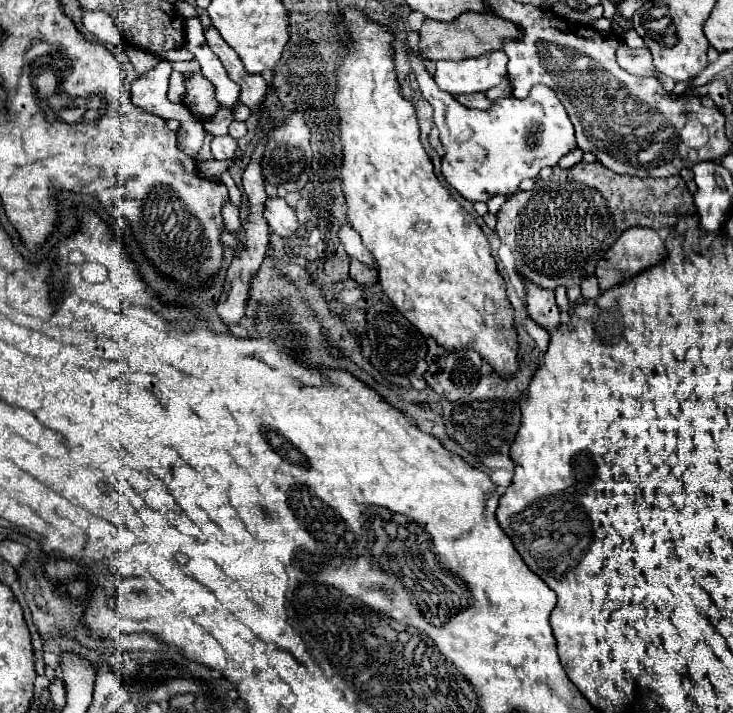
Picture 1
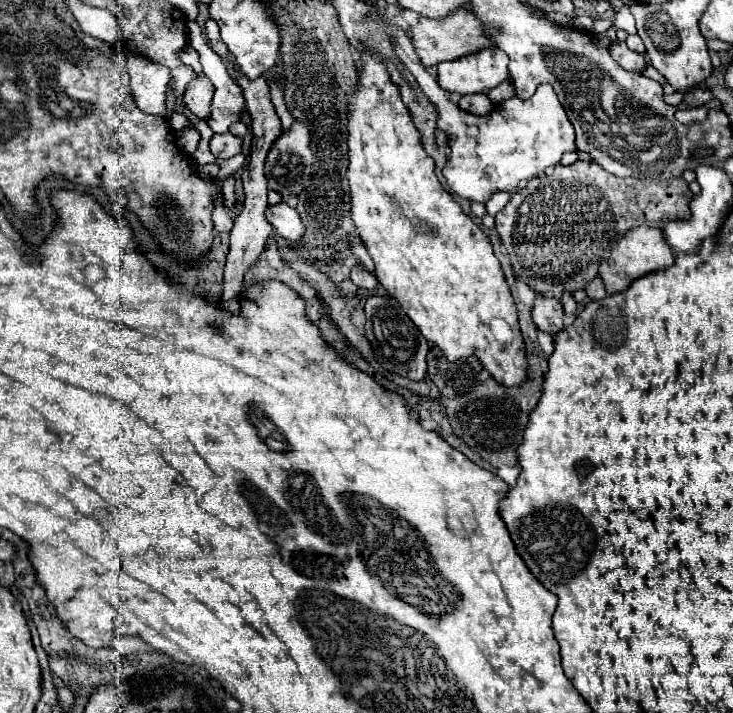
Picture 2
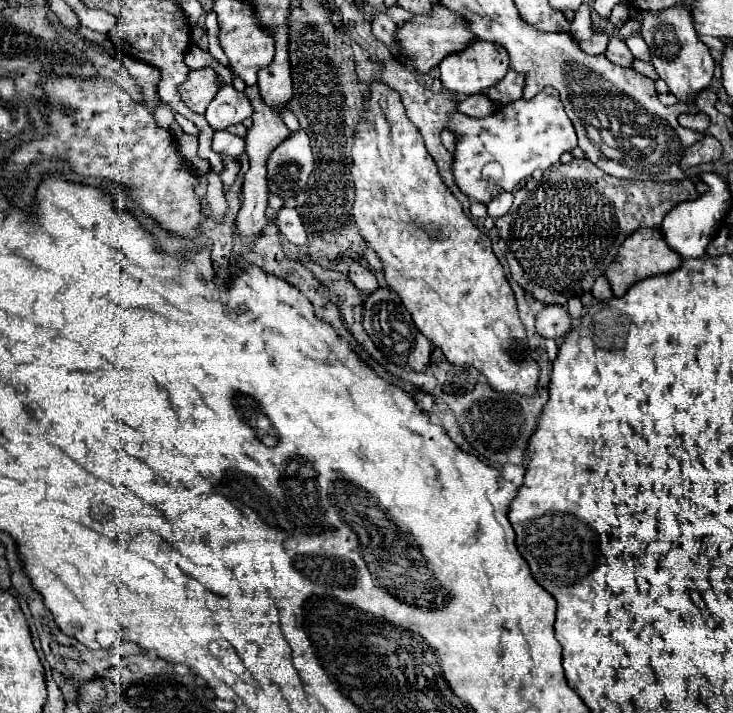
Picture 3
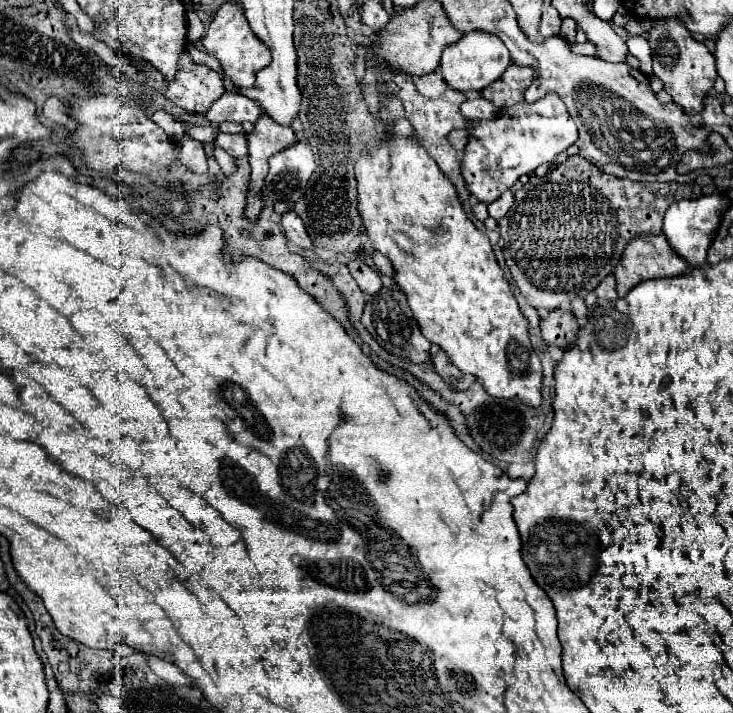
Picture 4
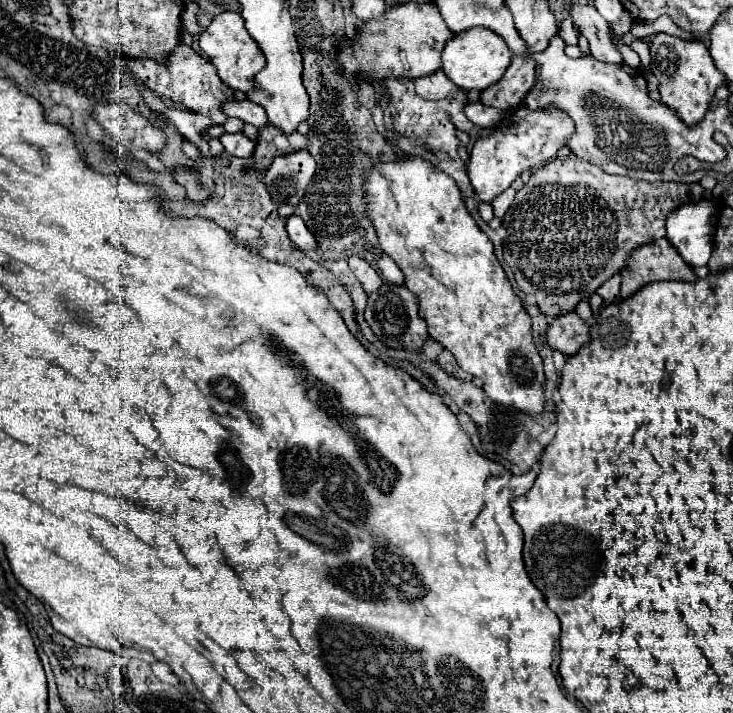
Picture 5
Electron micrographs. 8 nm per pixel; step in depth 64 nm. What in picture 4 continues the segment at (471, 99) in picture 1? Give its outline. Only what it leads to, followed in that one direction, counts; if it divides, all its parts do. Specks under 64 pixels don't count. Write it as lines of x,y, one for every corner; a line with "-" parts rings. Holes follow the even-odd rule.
482,96
480,98
474,98
474,100
466,100
462,106
460,106
464,118
468,122
478,122
478,120
490,120
490,118
496,118
496,108
484,100

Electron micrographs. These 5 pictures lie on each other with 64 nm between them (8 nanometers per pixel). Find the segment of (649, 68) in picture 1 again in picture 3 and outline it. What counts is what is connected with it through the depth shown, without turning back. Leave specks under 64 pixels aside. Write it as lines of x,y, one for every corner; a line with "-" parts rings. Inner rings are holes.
610,36
610,40
608,40
608,48
606,48
604,54
606,54
606,58
608,58
610,62
620,64
620,66
630,66
632,60
634,60
634,56
632,56
630,50
626,48
624,40
620,40
618,36

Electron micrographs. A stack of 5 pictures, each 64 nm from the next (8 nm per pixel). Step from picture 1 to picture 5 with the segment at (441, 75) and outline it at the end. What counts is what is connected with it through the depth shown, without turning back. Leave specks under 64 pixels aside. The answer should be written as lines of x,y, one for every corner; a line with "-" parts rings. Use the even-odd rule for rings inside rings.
470,28
446,42
442,52
442,72
462,90
484,90
502,78
502,74
510,66
510,58
512,54
506,42
498,38
498,34
494,34
492,30

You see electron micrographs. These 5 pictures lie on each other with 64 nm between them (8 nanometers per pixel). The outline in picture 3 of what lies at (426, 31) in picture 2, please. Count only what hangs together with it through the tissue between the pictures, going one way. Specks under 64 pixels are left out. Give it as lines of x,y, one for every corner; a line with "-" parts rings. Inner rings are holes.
438,2
432,6
430,14
414,16
412,20
400,24
394,34
394,42
398,44
398,56
406,64
412,64
412,68
418,74
428,74
432,68
436,68
442,62
446,54
462,50
472,38
474,34
466,28
464,20
456,12
450,12
448,8
440,6

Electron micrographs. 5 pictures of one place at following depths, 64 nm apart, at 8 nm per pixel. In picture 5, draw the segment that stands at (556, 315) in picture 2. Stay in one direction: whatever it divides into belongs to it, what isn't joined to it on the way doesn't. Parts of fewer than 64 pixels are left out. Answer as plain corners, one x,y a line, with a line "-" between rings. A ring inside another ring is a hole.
574,312
562,314
548,324
550,348
560,350
566,358
576,354
586,342
590,342
590,326

